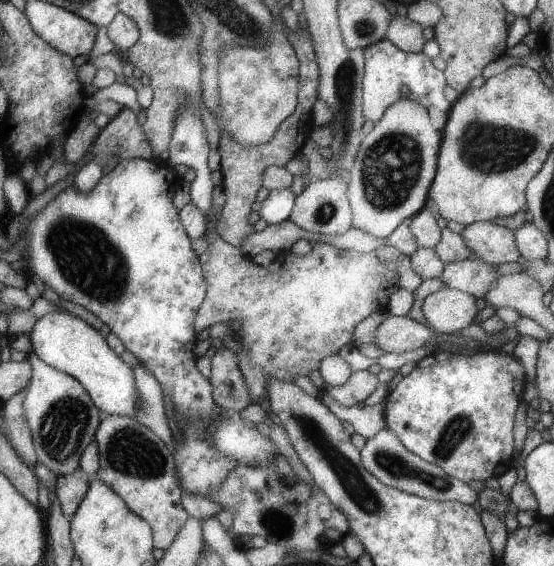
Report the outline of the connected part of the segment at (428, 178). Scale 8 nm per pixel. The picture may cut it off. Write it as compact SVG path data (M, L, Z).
M401 99L389 106L375 123L373 130L364 135L354 168L347 179L350 205L355 207L355 228L384 239L403 221L412 218L425 207L427 190L430 190L429 186L438 174L437 154L441 152L439 146L442 146L441 132L433 128L427 107L413 99Z

